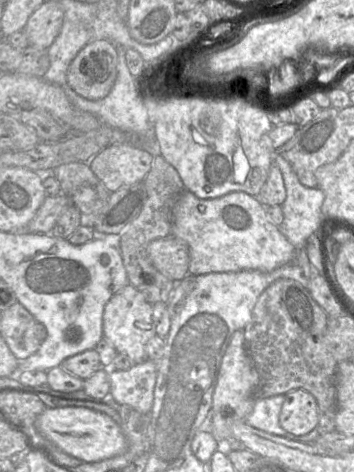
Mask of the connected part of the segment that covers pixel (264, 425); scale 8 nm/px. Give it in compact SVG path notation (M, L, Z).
M284 394L268 398L256 398L253 409L245 421L256 429L287 438L292 441L298 441L298 438L302 436L295 436L280 426L279 416L284 400Z

